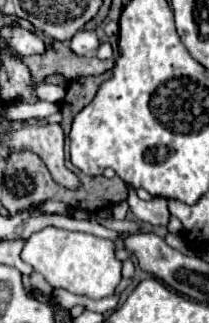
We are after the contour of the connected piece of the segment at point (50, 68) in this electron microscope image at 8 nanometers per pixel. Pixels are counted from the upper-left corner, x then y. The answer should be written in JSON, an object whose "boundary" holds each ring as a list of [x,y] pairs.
{"boundary":[[[49,41],[47,45],[49,49],[45,51],[45,57],[25,57],[25,63],[29,65],[37,83],[53,73],[61,73],[67,81],[73,81],[77,77],[101,75],[113,69],[113,59],[101,61],[97,57],[79,57],[67,43],[61,41]]]}

